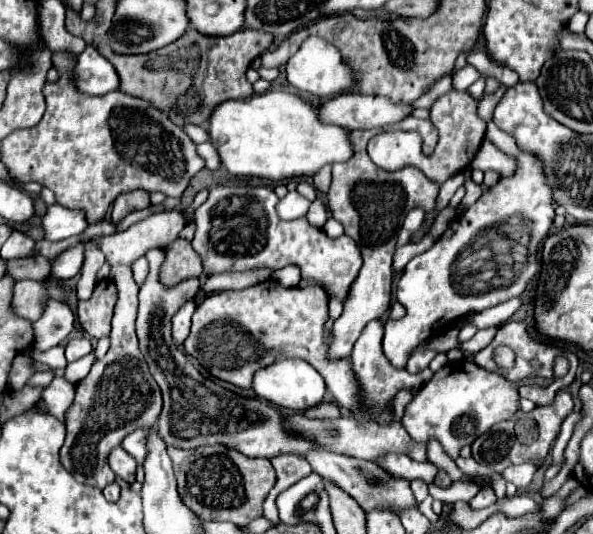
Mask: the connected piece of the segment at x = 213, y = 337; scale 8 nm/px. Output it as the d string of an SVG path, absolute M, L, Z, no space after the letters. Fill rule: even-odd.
M271 278L239 292L213 292L197 306L191 334L183 348L215 378L239 388L251 388L253 374L259 368L287 358L309 360L325 378L329 392L335 396L343 414L351 414L363 408L363 390L349 358L333 360L327 356L331 344L331 334L325 332L325 322L329 320L327 302L329 298L323 288L283 288Z

